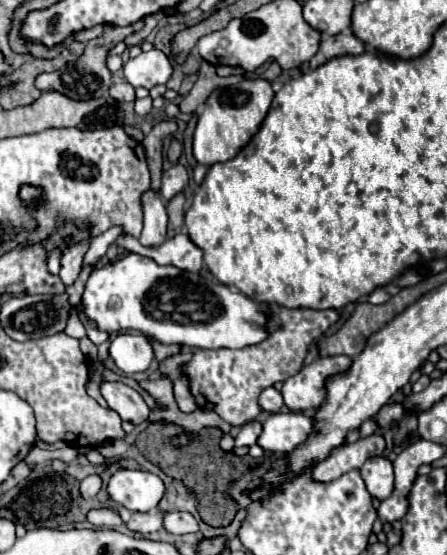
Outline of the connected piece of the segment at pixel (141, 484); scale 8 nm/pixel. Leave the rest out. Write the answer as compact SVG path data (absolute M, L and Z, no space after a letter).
M120 469L108 483L110 497L130 511L154 511L164 497L164 483L146 471Z

